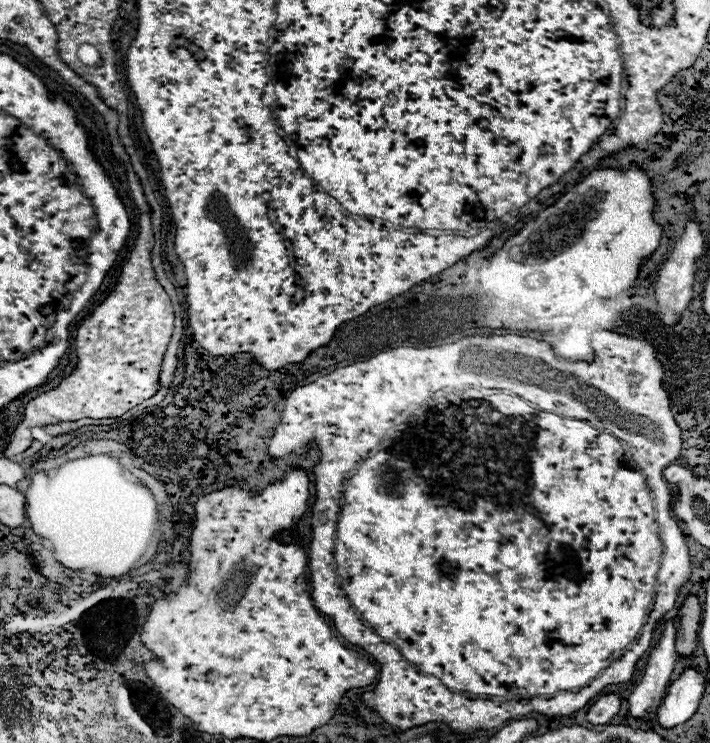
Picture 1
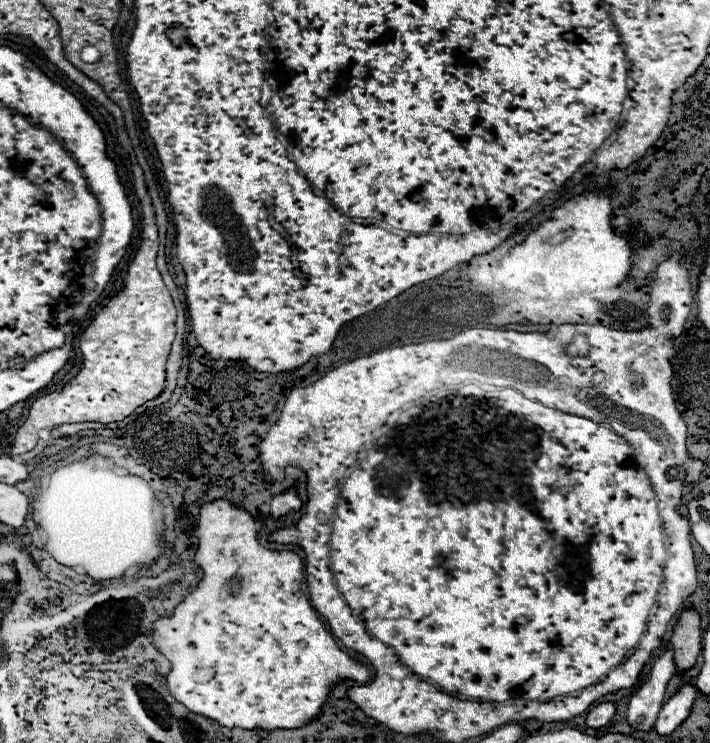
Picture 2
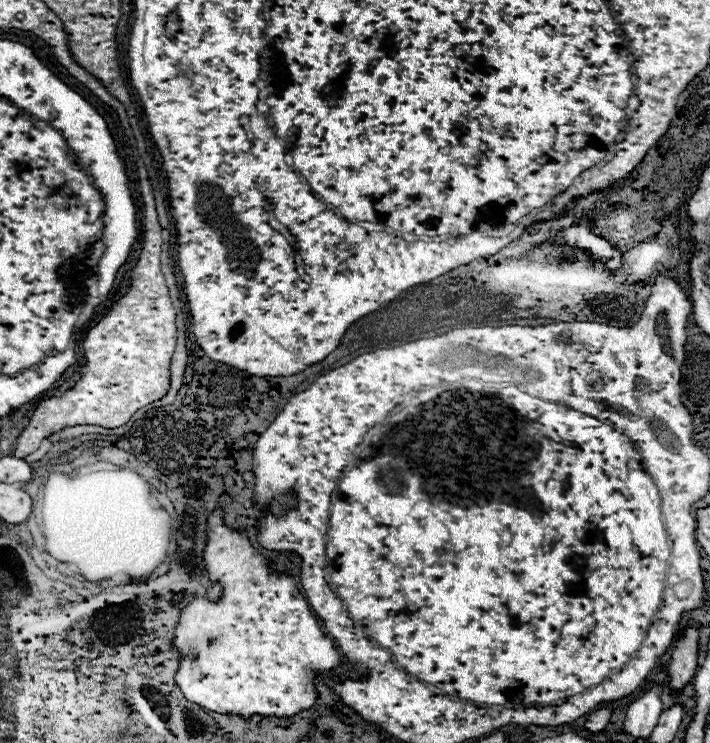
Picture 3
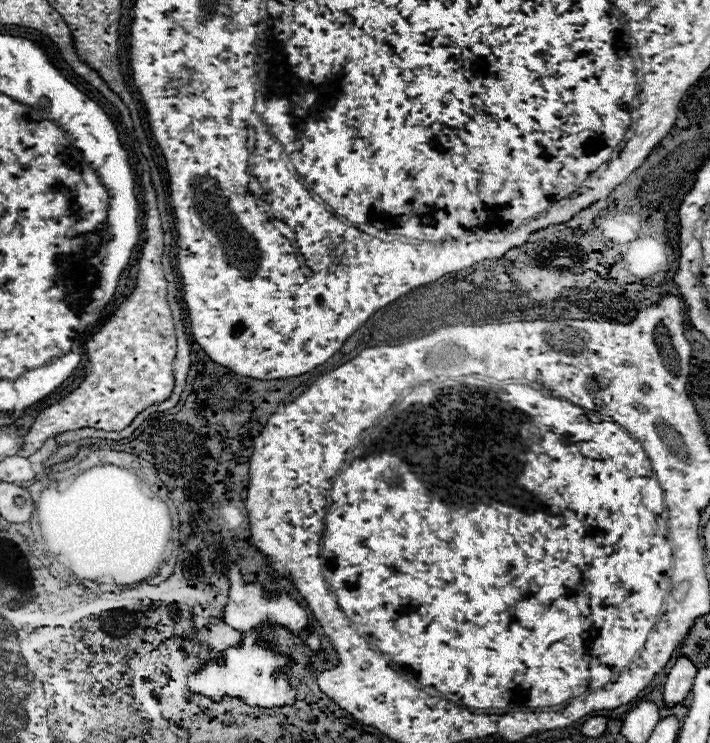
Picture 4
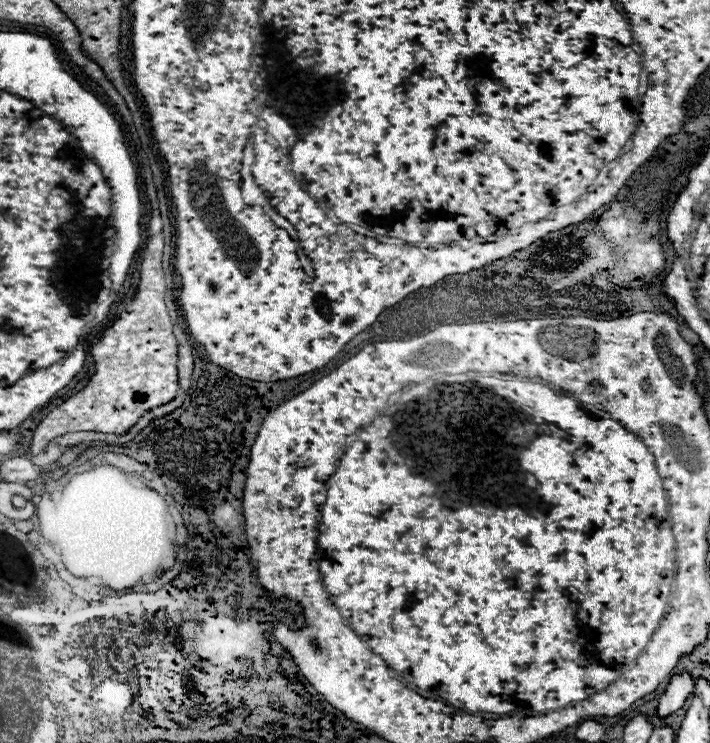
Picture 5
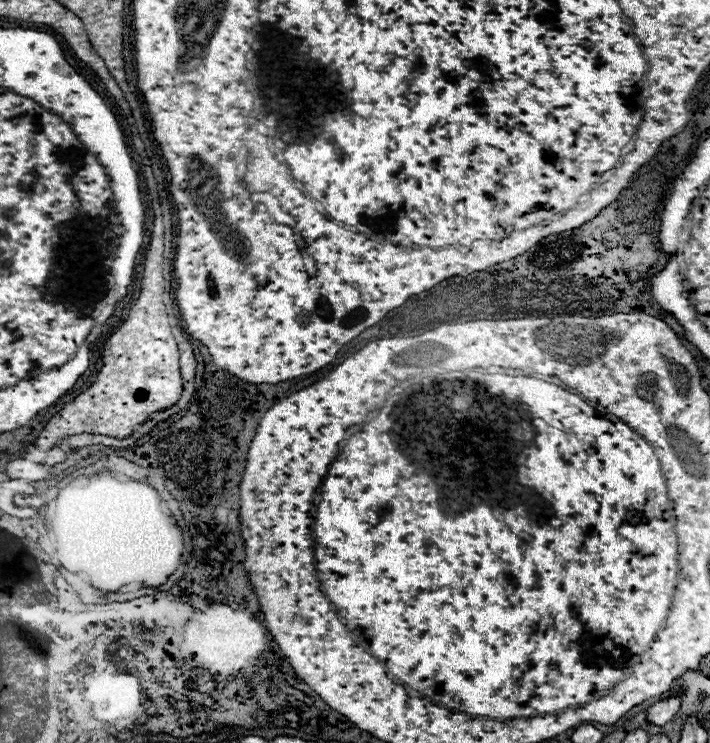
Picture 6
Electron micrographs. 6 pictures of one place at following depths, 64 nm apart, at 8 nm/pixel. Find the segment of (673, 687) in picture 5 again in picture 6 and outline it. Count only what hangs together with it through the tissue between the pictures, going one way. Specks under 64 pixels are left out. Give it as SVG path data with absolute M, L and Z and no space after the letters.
M674 694L674 696L670 696L670 698L664 698L664 700L656 702L656 704L648 710L648 720L650 720L652 724L662 726L662 724L666 724L668 720L672 720L672 716L680 710L680 704L682 704L680 694Z

